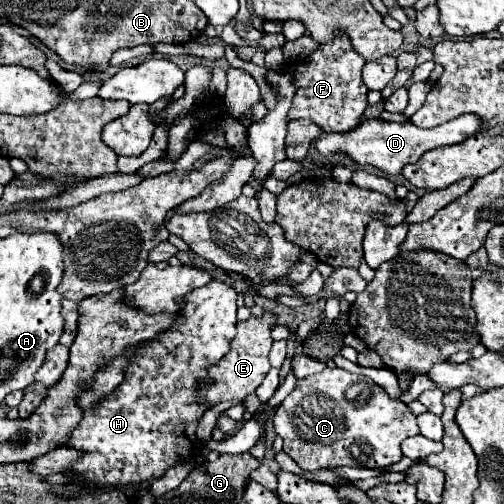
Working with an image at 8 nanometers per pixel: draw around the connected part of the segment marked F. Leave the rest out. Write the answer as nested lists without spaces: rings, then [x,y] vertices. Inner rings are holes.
[[[335,33],[333,41],[319,43],[319,47],[299,63],[289,65],[289,73],[297,83],[297,93],[289,111],[289,119],[309,117],[323,131],[345,133],[359,125],[363,111],[367,107],[367,87],[361,79],[361,69],[365,59],[351,47],[345,33]]]

